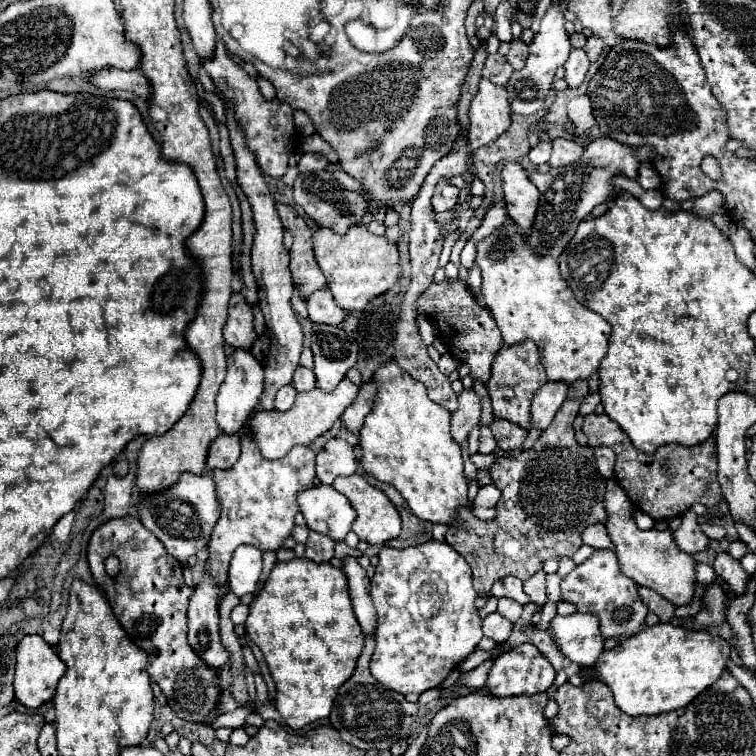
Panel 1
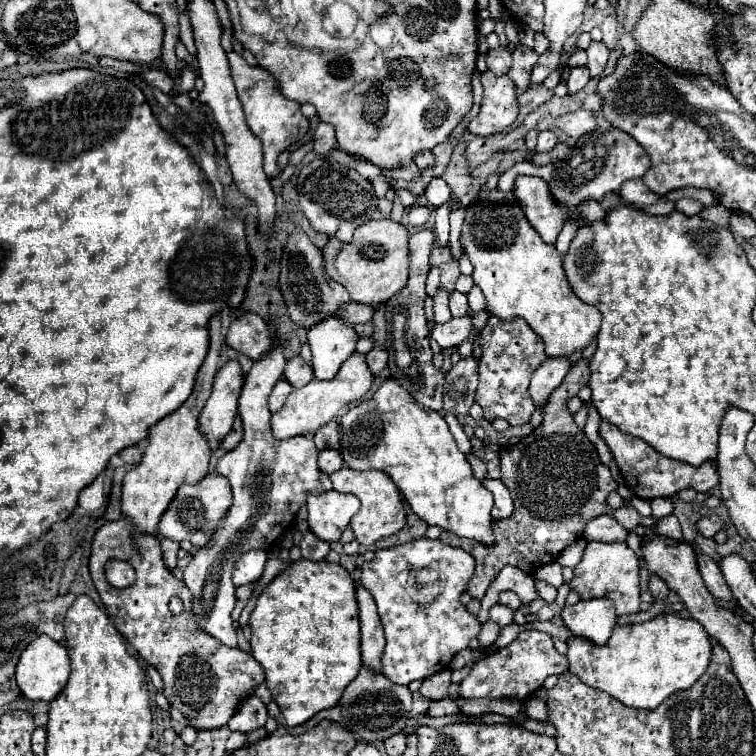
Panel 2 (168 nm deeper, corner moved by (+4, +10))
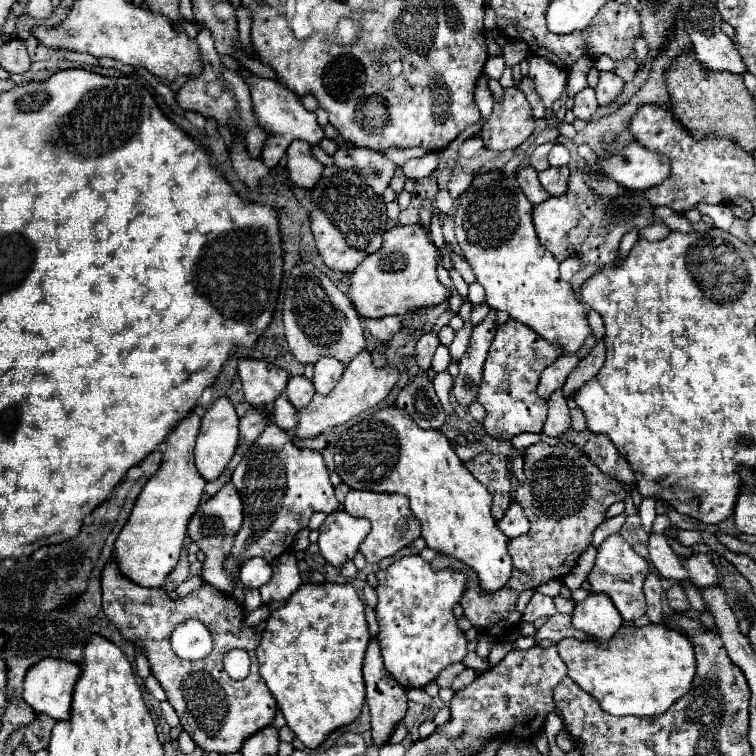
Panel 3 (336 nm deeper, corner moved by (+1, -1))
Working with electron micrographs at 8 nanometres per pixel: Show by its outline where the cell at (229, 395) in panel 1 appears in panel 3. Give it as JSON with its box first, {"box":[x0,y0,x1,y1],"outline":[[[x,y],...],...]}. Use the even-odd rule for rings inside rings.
{"box":[195,396,239,482],"outline":[[[223,396],[223,398],[215,400],[213,406],[205,412],[205,416],[201,420],[197,444],[195,444],[195,466],[207,482],[217,480],[221,476],[221,472],[227,468],[227,464],[231,462],[231,458],[235,454],[237,438],[239,438],[239,418],[235,414],[235,406]]]}

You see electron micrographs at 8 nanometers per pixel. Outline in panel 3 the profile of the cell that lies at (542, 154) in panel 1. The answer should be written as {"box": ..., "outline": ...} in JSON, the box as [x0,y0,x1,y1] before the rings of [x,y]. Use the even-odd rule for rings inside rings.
{"box":[549,144,569,166],"outline":[[[553,144],[551,152],[549,152],[549,162],[551,166],[567,166],[569,164],[569,150],[563,146],[563,144]]]}

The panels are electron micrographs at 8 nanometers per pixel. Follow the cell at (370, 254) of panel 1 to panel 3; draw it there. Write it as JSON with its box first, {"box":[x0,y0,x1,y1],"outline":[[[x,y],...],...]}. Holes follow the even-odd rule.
{"box":[349,226,453,318],"outline":[[[395,226],[385,232],[383,246],[375,254],[369,254],[361,266],[349,276],[351,298],[361,318],[385,318],[405,316],[421,308],[433,308],[447,302],[453,294],[437,278],[439,254],[437,246],[429,238],[423,226]]]}

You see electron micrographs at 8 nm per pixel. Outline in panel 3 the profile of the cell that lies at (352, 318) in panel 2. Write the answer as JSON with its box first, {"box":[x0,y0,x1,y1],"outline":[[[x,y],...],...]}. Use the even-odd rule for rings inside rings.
{"box":[367,316,403,342],"outline":[[[387,316],[381,320],[367,320],[367,328],[375,338],[379,338],[381,342],[387,342],[403,328],[403,324],[401,324],[401,318]]]}

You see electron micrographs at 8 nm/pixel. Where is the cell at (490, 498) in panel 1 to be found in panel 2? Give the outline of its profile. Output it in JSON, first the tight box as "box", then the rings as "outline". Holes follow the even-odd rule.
{"box":[482,479,512,519],"outline":[[[484,479],[482,485],[494,495],[494,509],[492,509],[492,517],[494,519],[504,519],[504,517],[510,517],[512,513],[512,499],[510,499],[510,493],[508,489],[502,485],[500,479]]]}

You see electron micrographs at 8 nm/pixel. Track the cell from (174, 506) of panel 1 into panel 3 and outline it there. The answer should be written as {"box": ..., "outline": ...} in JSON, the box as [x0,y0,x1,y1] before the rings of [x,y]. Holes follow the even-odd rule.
{"box":[189,482,243,594],"outline":[[[229,482],[225,484],[213,498],[209,498],[191,518],[189,522],[189,540],[193,540],[195,544],[199,544],[199,548],[205,552],[205,582],[211,584],[213,588],[231,594],[237,586],[235,580],[231,580],[225,570],[225,558],[229,556],[231,548],[233,548],[233,540],[237,536],[237,532],[241,530],[243,524],[243,506],[241,506],[241,498],[237,488]]]}

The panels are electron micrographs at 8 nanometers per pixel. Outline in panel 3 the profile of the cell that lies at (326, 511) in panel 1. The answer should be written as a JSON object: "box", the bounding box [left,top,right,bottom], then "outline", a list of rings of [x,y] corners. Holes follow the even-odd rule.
{"box":[319,510,371,568],"outline":[[[345,510],[331,512],[327,520],[319,528],[319,548],[323,558],[335,566],[341,568],[345,562],[353,560],[359,552],[361,542],[371,532],[371,524],[365,518],[349,516]]]}

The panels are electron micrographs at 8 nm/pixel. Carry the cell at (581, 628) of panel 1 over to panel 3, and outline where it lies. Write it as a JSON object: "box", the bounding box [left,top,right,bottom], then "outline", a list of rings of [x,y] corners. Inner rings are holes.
{"box":[573,592,621,640],"outline":[[[591,592],[575,606],[573,612],[573,626],[597,640],[609,640],[621,628],[621,624],[621,614],[617,608],[613,608],[613,602],[605,594]]]}

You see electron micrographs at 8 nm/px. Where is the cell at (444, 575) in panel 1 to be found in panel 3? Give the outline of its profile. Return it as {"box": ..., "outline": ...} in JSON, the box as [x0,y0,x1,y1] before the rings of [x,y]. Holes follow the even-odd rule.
{"box":[377,556,467,688],"outline":[[[405,556],[387,570],[379,570],[377,578],[377,622],[383,664],[403,688],[425,688],[445,666],[461,662],[467,654],[467,638],[457,628],[457,618],[453,616],[453,606],[465,588],[465,576],[455,570],[435,572],[421,556]]]}

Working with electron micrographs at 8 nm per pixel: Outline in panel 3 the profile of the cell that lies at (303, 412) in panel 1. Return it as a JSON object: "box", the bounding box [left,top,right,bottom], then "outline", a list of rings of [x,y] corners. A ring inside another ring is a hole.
{"box":[295,350,399,438],"outline":[[[363,350],[345,368],[339,384],[335,386],[335,390],[331,394],[327,394],[327,396],[315,394],[313,400],[309,402],[309,406],[299,410],[299,424],[295,428],[297,436],[299,438],[315,438],[315,436],[319,436],[323,432],[333,430],[335,426],[345,424],[347,420],[351,420],[353,416],[361,414],[363,410],[375,408],[377,404],[381,404],[387,398],[387,394],[397,384],[397,380],[399,380],[399,370],[395,366],[375,368],[373,362],[371,362],[371,354],[367,350]]]}

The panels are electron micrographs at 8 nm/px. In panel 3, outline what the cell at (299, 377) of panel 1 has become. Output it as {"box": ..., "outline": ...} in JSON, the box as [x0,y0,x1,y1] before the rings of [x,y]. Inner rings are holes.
{"box":[285,376,315,410],"outline":[[[291,376],[289,378],[287,388],[285,388],[285,396],[297,410],[305,408],[311,402],[313,394],[315,394],[315,388],[313,388],[311,380],[307,380],[305,376]]]}

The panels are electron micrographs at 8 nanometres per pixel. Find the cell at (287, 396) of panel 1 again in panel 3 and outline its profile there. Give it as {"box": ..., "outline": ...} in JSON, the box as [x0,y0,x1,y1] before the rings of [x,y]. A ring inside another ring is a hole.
{"box":[273,396,297,430],"outline":[[[279,396],[273,404],[273,420],[279,428],[283,430],[293,430],[297,426],[297,410],[293,408],[293,404],[289,404],[289,400],[285,396]]]}

